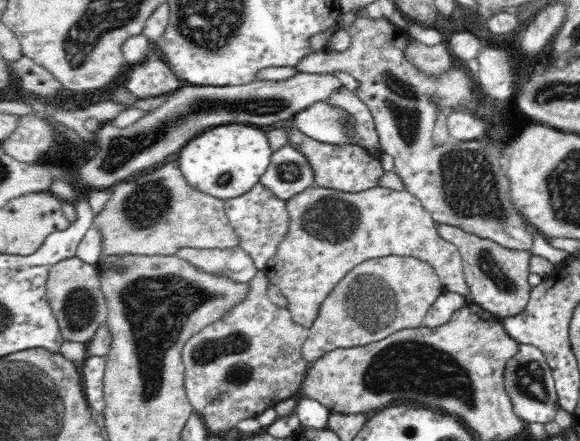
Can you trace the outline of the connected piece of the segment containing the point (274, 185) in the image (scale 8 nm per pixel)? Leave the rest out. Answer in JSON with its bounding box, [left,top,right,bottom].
[260,146,314,202]

